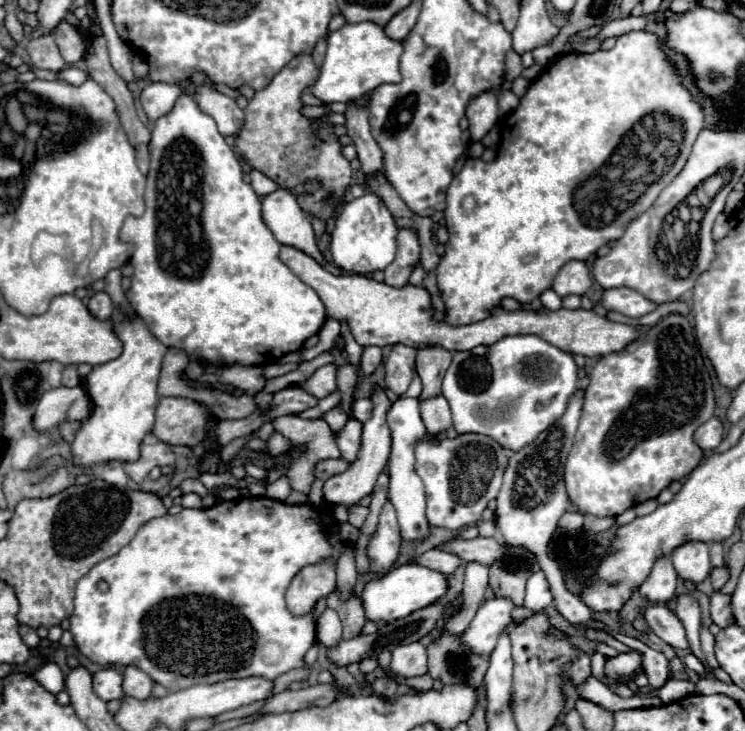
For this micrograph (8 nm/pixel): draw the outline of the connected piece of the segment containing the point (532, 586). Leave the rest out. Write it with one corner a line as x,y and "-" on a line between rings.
537,571
527,579
527,593
525,593
523,607
531,609
531,611
541,611
549,605
553,605
553,595
549,591
549,583
545,579
545,573

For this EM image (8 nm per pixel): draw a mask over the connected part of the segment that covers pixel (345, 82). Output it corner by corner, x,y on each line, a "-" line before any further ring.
347,23
341,29
329,33
327,53
319,69
319,77
309,91
325,105
343,101
349,103
359,95
371,93
383,83
399,83
399,57
403,53
403,43
391,43
383,35
383,27
375,23

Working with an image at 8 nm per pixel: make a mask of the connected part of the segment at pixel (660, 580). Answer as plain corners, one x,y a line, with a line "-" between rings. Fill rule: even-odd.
659,557
655,559
649,577
641,583
639,589
651,603
661,603
675,597
675,583
677,571
671,563
671,557

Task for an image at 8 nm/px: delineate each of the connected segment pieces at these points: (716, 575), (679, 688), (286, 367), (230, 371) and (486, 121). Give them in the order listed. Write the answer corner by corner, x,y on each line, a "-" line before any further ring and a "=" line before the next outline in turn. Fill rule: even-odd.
719,567
719,569
711,571
711,583
717,591
727,583
727,579
729,579
729,569
727,567
=
669,679
661,689
657,689
657,695
663,699
663,703
673,703
693,693
695,693
695,683
679,679
=
274,363
271,365
267,365
263,368
264,370
263,375
266,379
275,378
282,376
290,371
293,371
297,367
298,364
294,363
286,363
286,364
=
229,365
229,367
223,367
223,373
221,373
219,381
221,383
231,383
231,385
243,389
247,395
255,395
259,389
263,389
261,367
=
483,91
473,99
469,99
467,119
469,119
469,131
473,141
481,141
497,123
497,117
499,117
497,97
499,97
499,91

